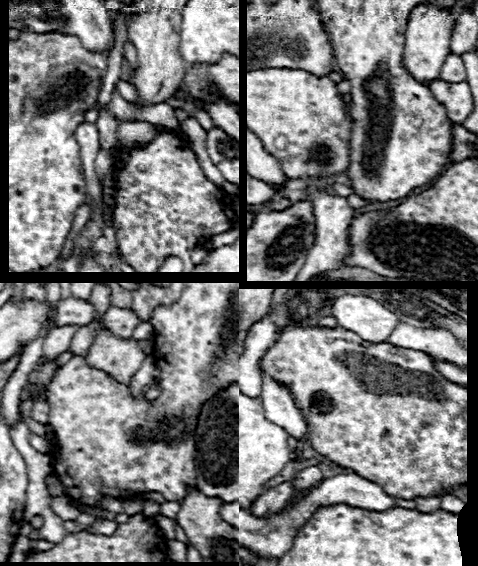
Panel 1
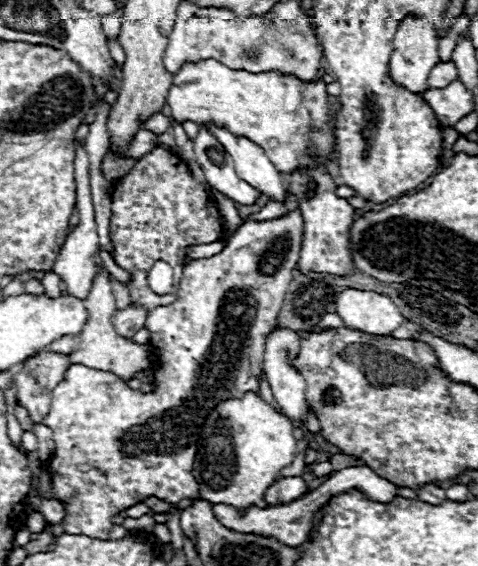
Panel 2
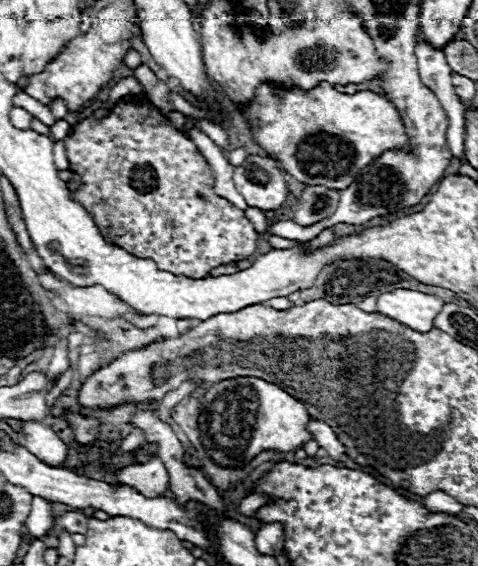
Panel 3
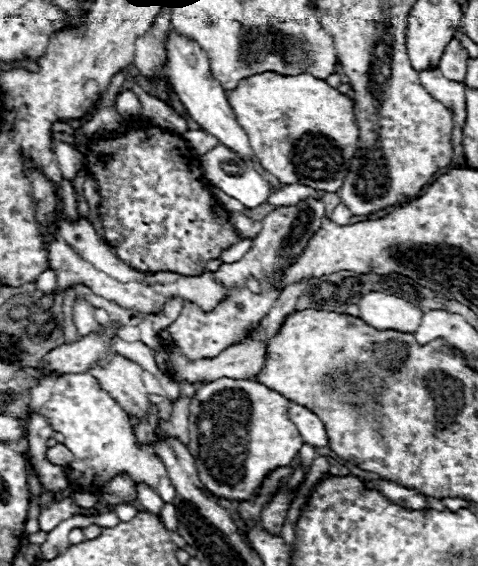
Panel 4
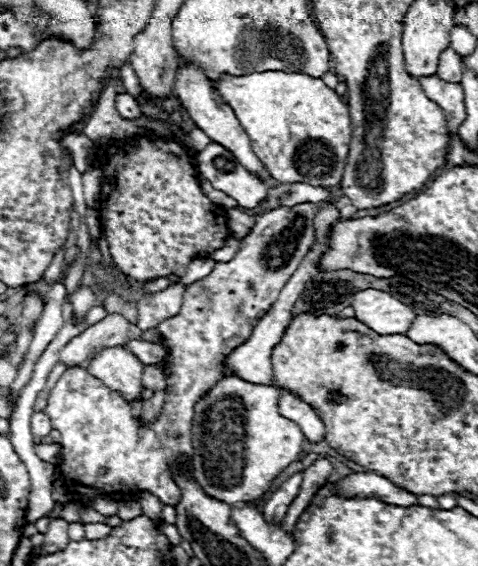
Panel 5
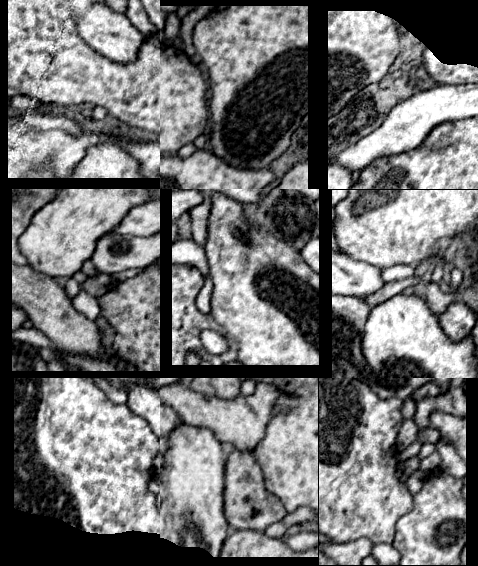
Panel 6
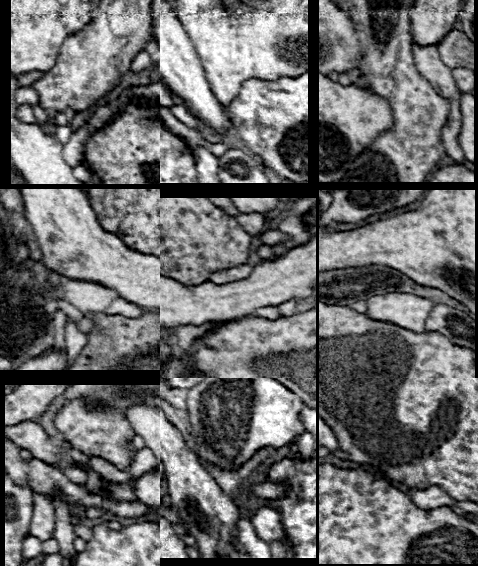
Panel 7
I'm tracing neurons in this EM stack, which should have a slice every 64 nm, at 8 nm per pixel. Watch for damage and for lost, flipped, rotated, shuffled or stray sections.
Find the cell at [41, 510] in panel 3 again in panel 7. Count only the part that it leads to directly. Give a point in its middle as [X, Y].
[42, 525]

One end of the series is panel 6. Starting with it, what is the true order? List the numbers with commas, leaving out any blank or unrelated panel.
6, 2, 1, 5, 4, 7, 3

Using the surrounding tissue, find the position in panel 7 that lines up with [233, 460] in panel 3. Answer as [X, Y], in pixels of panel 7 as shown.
[230, 451]

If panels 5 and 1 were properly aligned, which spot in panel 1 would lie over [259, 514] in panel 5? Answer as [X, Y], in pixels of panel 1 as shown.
[248, 520]

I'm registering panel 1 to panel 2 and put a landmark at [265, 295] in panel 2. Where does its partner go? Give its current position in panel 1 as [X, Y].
[254, 301]

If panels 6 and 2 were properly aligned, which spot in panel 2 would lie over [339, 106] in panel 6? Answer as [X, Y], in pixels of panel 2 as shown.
[447, 295]

